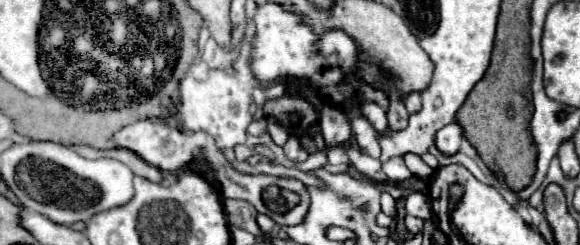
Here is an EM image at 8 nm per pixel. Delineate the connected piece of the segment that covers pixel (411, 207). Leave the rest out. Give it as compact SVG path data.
M410 193L404 199L404 211L408 215L420 217L420 219L432 219L432 207L430 207L430 201L424 193Z

